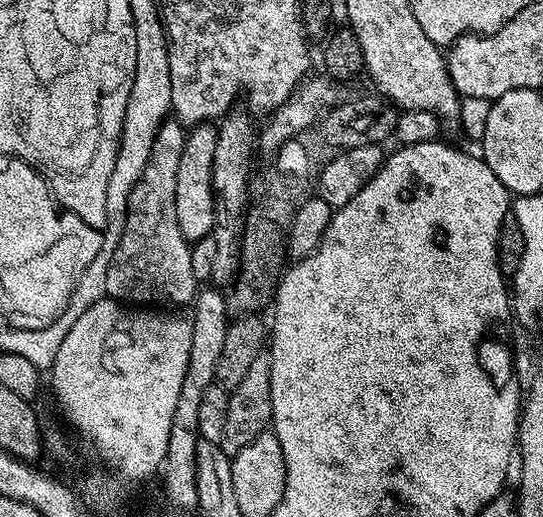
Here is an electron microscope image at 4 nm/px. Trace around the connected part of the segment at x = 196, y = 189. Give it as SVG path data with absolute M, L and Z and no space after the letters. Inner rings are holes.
M200 124L186 131L177 167L177 224L188 244L212 237L215 228L215 189L213 188L213 152L217 148L218 129Z

